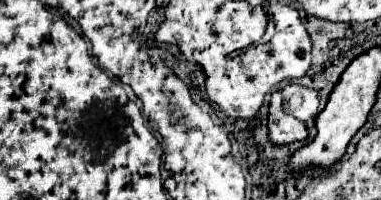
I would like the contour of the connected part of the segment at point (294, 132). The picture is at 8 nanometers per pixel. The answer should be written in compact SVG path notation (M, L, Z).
M280 91L272 93L268 107L268 137L274 145L290 145L294 141L304 141L308 137L306 125L296 117L286 115L282 111L282 95Z

